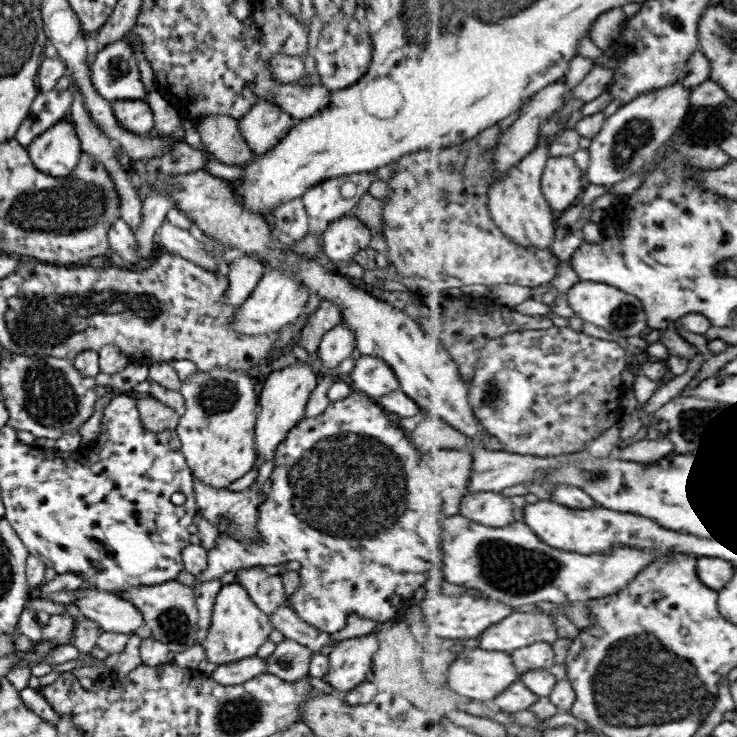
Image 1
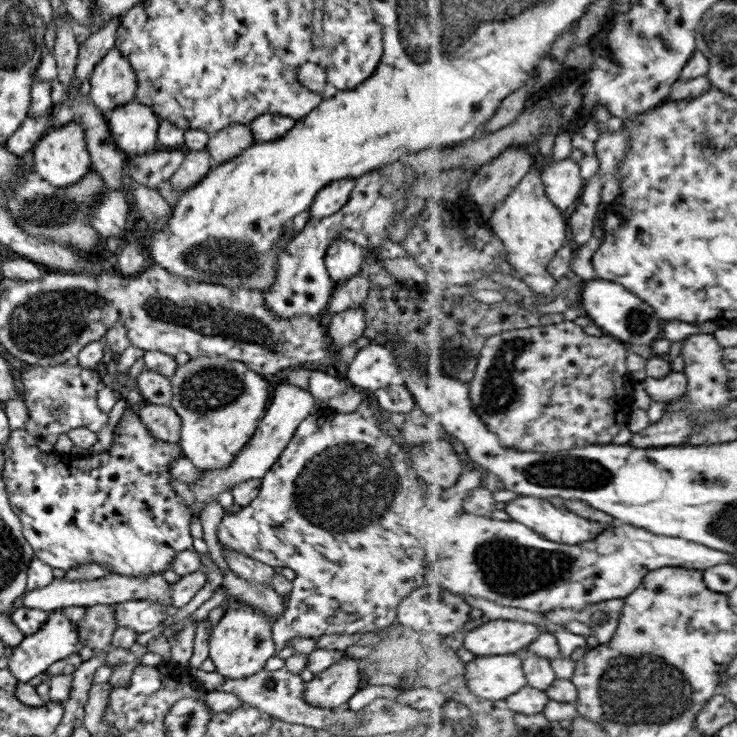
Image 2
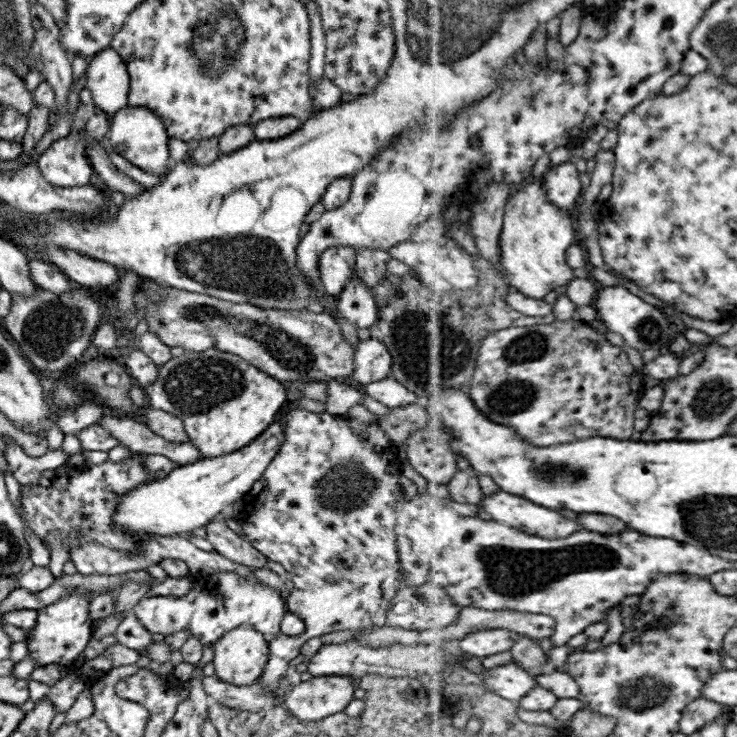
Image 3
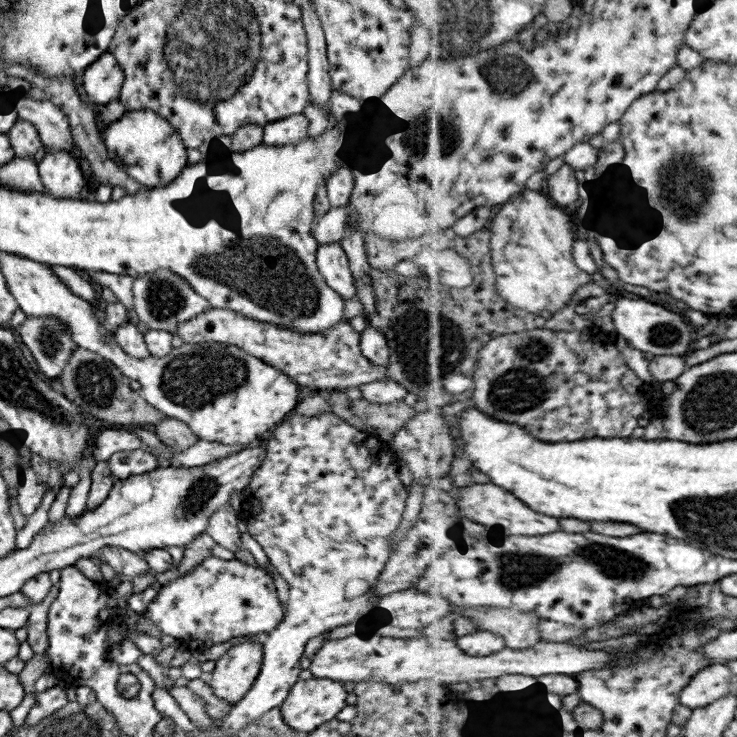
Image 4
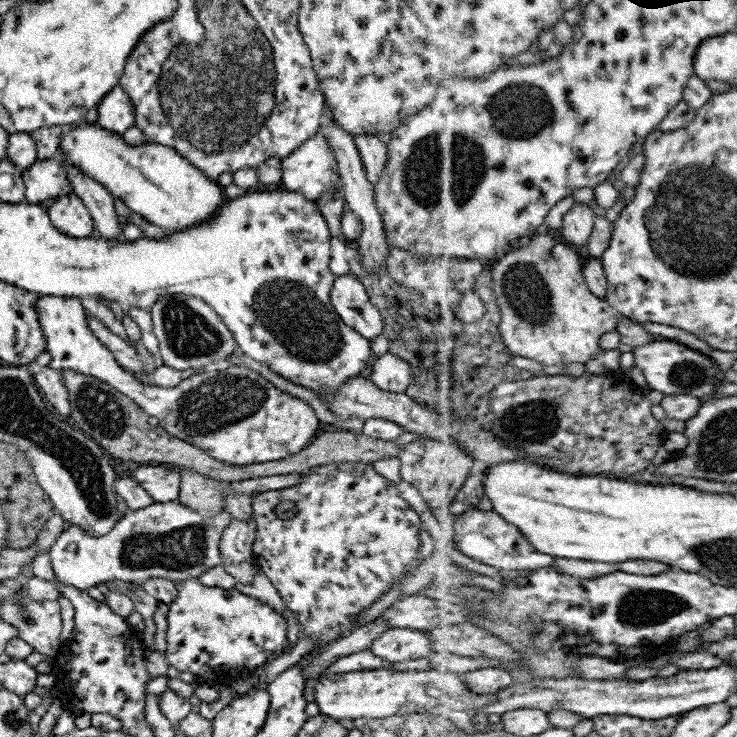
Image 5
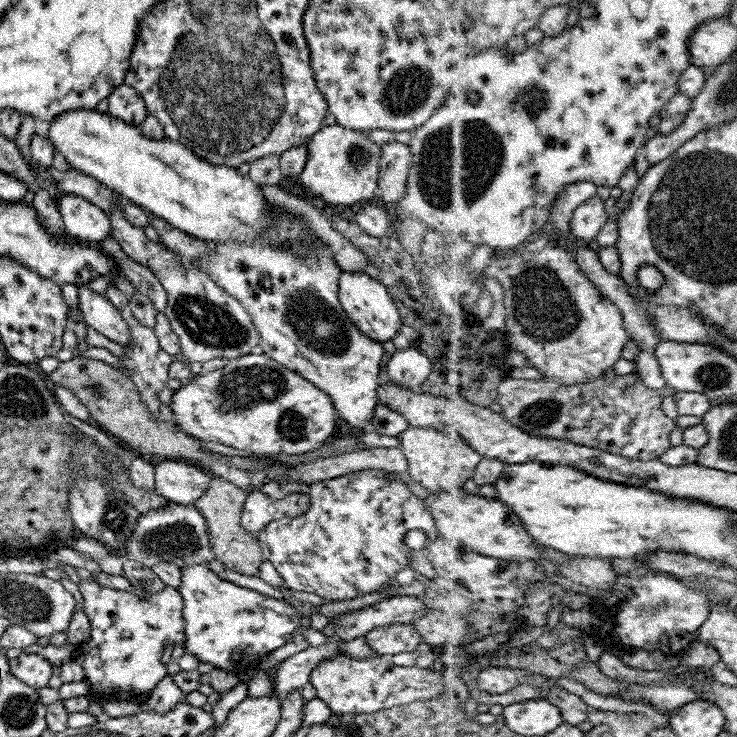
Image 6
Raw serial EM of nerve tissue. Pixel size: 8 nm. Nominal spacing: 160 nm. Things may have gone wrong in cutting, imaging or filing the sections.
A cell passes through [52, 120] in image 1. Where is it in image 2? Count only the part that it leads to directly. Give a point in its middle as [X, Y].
[31, 129]

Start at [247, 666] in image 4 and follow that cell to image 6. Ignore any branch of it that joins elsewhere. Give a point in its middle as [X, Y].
[249, 724]

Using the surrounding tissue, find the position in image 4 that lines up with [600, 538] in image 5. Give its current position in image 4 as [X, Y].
[591, 501]

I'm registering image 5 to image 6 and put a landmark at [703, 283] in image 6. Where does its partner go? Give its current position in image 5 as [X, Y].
[693, 287]

